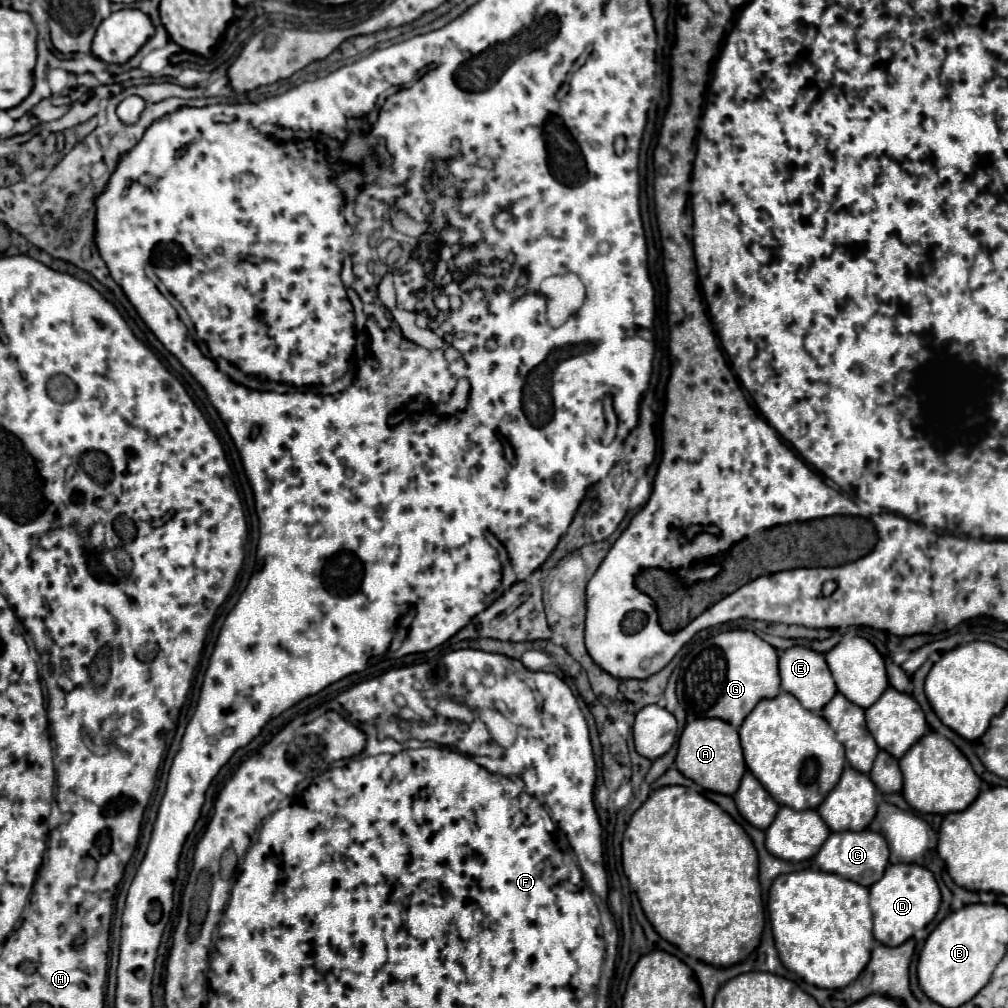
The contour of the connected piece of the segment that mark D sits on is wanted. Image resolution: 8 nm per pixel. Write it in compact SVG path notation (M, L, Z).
M888 864L882 878L870 886L870 908L874 914L874 938L878 942L886 942L886 946L898 946L898 942L906 942L908 938L912 938L916 928L924 928L934 920L940 908L940 888L934 874L920 864Z

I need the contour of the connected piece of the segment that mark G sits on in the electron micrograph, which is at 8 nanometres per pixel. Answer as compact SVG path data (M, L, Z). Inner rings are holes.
M731 629L710 636L702 648L690 652L680 666L680 678L676 686L678 702L688 714L688 720L696 718L720 718L732 726L740 726L742 720L762 698L774 698L780 694L778 652L766 640L752 630Z

